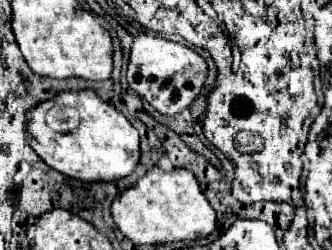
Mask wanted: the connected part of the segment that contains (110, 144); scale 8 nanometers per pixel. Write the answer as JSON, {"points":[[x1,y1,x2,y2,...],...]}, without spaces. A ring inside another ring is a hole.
{"points":[[85,88,73,92,69,90,67,94,59,92,55,98,31,106,25,112,25,118,27,118,29,142,39,154,39,158,47,166,55,168,65,176,87,182,95,182,95,180,115,182,129,176,139,162,137,130,119,110,115,110,105,100,101,100,93,90],[63,96,67,96,67,130,57,130,47,124,47,114,51,108,61,104]]}

